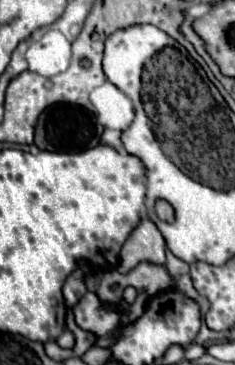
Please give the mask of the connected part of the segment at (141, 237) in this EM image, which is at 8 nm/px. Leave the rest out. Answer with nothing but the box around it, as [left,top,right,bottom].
[118,217,166,273]

